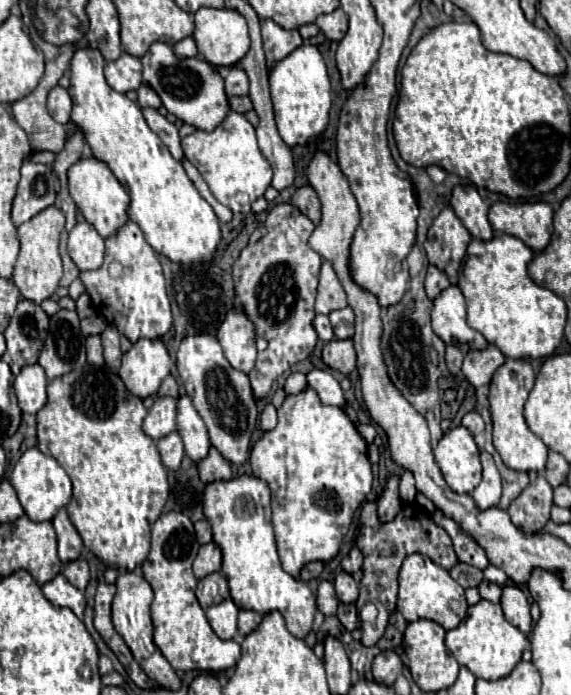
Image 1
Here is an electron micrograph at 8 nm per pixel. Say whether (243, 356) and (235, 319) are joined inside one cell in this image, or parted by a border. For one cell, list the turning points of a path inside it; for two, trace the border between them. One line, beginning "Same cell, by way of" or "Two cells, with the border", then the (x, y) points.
Same cell, by way of (230, 345)

